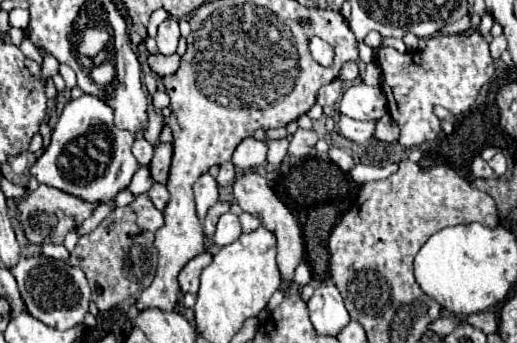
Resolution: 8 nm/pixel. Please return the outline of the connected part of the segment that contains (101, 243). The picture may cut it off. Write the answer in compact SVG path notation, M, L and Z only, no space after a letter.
M140 194L132 204L112 210L90 234L80 236L76 248L70 254L68 264L84 270L92 290L92 300L96 302L100 312L114 308L116 304L138 294L142 288L150 286L158 266L154 232L162 226L162 212L154 208L148 194Z

